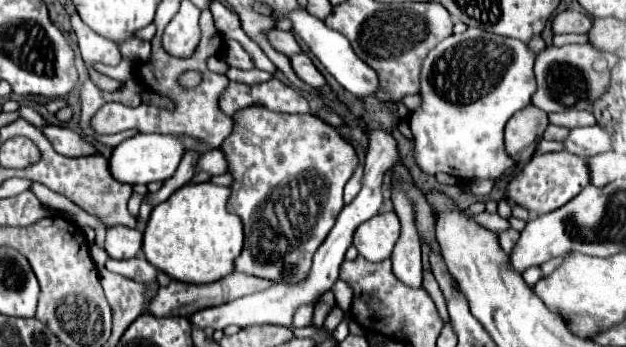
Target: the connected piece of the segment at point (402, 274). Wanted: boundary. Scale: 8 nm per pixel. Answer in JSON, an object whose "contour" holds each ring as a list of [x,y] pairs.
{"contour":[[[396,209],[396,215],[402,223],[402,235],[392,253],[394,275],[406,285],[420,287],[422,285],[422,253],[420,253],[420,237],[414,225],[414,209],[404,211]]]}

